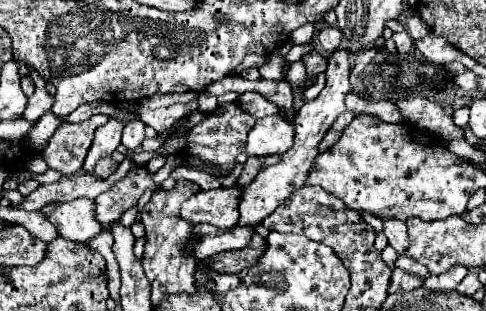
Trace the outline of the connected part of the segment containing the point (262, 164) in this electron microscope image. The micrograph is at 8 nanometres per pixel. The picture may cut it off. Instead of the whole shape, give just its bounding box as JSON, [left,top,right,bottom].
[237,155,281,186]

